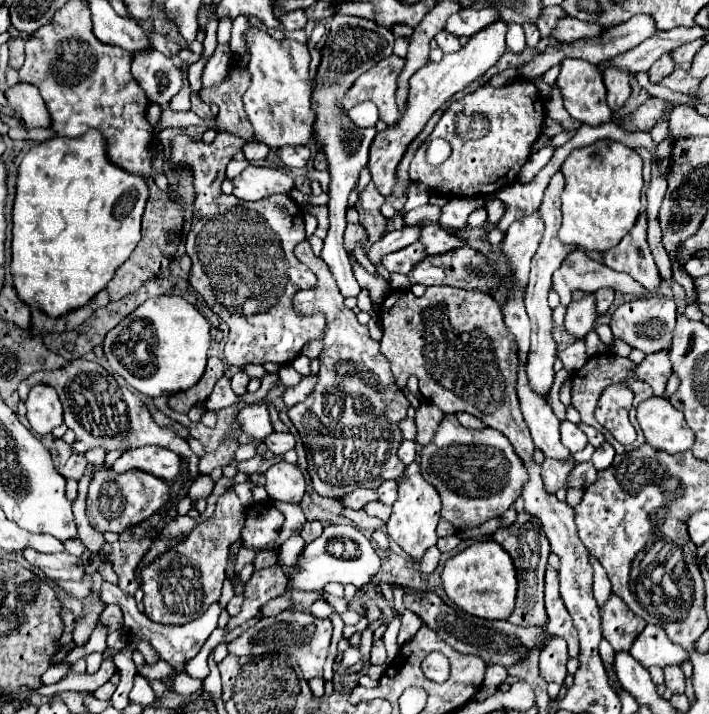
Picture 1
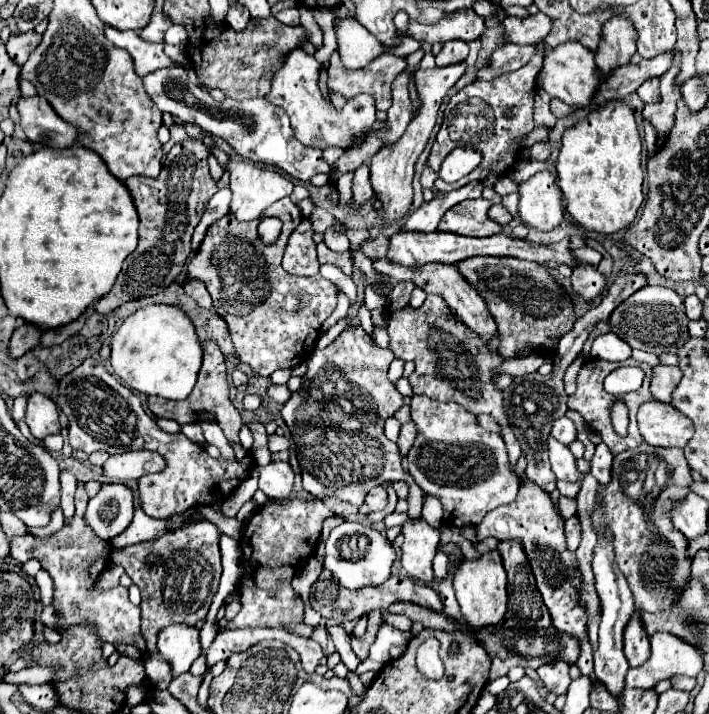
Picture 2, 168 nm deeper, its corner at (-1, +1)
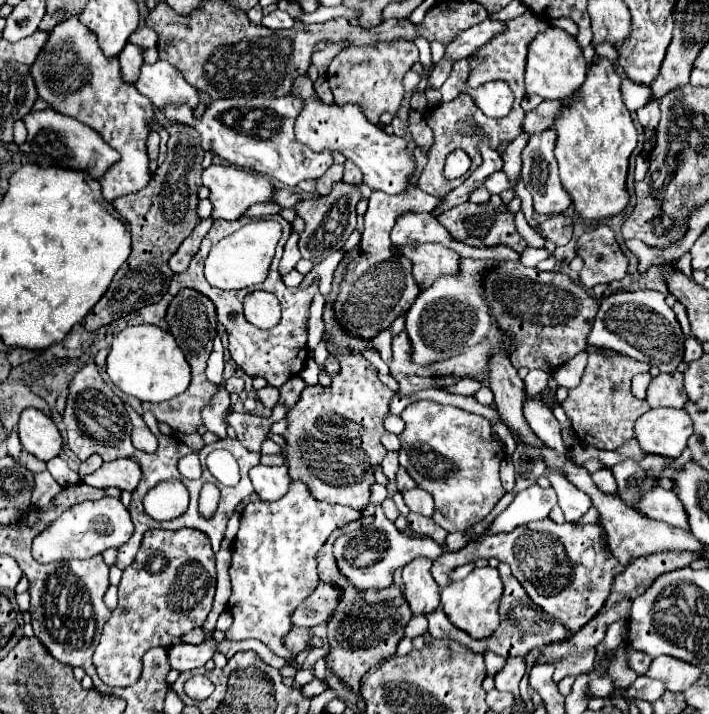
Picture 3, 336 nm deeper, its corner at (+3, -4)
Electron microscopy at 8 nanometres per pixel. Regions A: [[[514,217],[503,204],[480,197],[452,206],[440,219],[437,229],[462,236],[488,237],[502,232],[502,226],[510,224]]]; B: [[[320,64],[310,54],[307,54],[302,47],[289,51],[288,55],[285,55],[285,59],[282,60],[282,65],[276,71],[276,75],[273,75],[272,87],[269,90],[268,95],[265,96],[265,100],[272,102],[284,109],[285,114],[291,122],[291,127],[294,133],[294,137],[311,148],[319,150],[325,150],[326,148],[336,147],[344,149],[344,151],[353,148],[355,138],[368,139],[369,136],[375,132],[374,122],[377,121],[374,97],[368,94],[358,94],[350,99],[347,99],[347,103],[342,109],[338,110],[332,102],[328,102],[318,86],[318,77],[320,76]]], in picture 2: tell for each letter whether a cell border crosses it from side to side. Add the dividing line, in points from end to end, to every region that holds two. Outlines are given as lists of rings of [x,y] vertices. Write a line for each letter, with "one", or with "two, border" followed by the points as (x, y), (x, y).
A: two, border (493, 203), (489, 207), (488, 214), (501, 226)
B: one

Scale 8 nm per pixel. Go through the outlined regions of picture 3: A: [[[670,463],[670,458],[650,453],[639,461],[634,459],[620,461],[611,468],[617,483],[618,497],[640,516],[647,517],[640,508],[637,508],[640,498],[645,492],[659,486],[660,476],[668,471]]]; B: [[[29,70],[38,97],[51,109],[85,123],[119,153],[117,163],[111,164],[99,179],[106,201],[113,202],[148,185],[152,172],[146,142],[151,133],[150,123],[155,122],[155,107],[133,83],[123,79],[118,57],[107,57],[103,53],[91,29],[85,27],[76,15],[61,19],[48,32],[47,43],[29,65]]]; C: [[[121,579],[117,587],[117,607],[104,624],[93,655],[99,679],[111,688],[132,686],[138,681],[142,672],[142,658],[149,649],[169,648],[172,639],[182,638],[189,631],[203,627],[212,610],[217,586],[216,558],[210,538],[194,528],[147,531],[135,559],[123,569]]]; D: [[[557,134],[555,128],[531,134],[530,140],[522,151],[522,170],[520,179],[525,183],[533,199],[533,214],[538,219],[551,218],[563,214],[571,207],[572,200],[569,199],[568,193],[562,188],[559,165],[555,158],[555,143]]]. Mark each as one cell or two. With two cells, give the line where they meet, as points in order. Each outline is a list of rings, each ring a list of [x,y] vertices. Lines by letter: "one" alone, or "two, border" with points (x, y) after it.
A: one
B: one
C: one
D: one

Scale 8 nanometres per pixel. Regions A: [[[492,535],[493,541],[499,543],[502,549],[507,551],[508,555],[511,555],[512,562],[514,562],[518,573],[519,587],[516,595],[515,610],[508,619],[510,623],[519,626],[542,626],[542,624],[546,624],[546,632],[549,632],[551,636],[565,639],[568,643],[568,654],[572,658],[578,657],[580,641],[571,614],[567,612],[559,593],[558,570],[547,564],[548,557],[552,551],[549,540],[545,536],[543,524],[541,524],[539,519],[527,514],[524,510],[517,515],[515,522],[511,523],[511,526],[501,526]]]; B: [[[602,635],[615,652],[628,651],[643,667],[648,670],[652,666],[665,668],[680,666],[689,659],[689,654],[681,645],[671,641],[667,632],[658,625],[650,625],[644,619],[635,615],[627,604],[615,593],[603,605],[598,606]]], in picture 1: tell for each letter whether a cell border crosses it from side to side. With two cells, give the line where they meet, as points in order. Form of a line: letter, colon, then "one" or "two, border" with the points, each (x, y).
A: two, border (548, 566), (543, 575), (543, 602), (547, 618), (546, 623)
B: two, border (647, 623), (634, 638), (634, 641), (628, 648), (629, 651)

